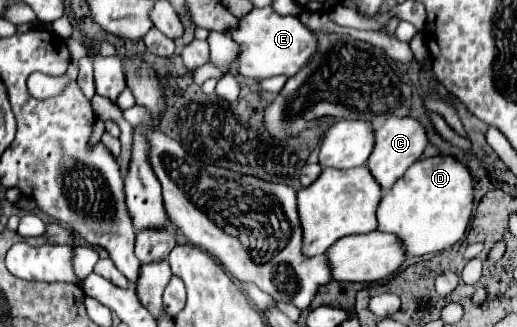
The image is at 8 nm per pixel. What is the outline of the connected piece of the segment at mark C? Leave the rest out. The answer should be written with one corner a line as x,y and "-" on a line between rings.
413,116
387,118
385,124
381,128
377,128
377,132
375,132
375,150
369,156
367,166
369,166
371,174
375,176
375,180
381,184
381,188
389,190
393,186
393,182
397,182
397,178
401,178
407,172
407,168
419,160
419,156
425,152
427,146
429,146
427,130
417,118
413,118

